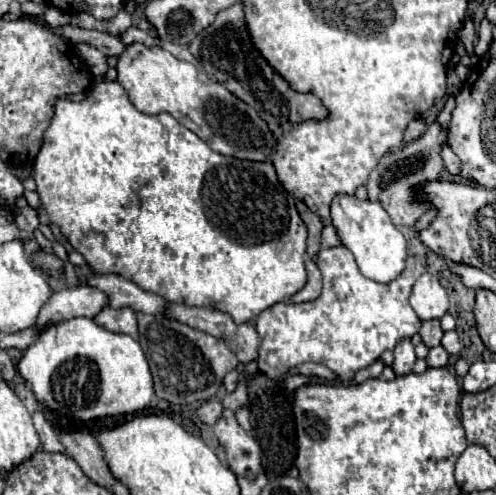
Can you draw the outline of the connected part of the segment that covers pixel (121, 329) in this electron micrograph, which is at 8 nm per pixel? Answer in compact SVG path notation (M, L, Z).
M103 308L95 318L93 318L97 324L101 324L103 328L111 330L111 332L119 332L119 334L127 334L131 338L139 338L137 334L137 316L131 308Z

